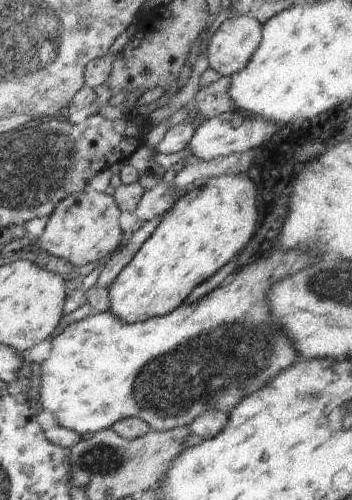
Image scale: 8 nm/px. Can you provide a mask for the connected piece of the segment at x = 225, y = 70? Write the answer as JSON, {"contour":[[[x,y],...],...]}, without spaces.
{"contour":[[[251,16],[220,19],[209,43],[209,65],[229,78],[249,63],[262,38],[262,25]]]}

